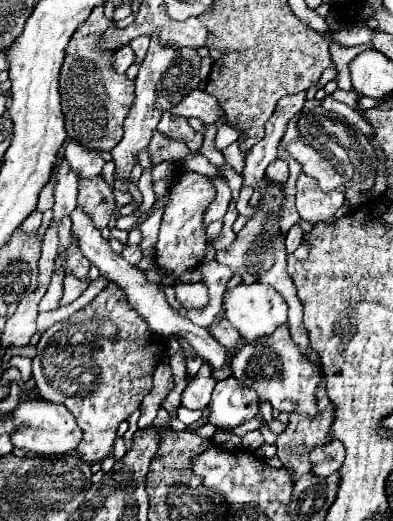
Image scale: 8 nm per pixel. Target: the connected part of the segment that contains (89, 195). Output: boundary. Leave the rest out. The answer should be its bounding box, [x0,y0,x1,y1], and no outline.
[77,176,115,228]

